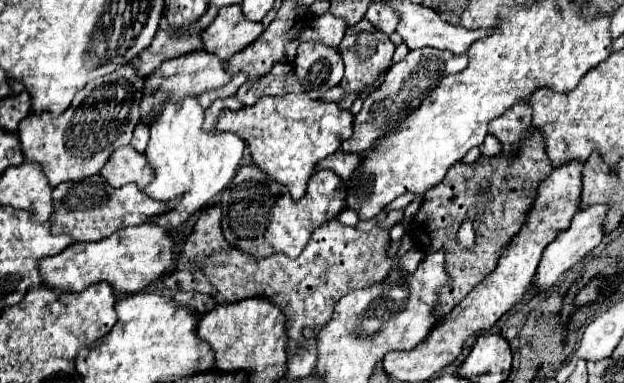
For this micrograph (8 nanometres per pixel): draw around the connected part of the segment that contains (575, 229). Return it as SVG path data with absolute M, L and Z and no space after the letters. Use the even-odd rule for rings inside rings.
M593 205L589 209L581 209L579 213L575 213L569 229L559 233L559 237L551 245L547 245L547 249L543 253L543 259L537 267L537 275L535 275L535 285L537 285L539 291L551 287L563 271L567 271L575 263L579 263L589 251L593 251L601 243L601 239L605 235L605 229L603 229L605 215L607 215L607 205Z

